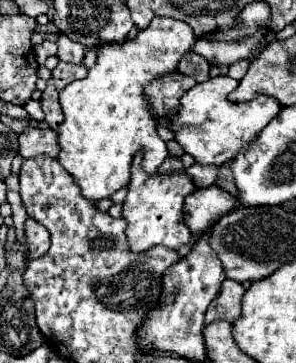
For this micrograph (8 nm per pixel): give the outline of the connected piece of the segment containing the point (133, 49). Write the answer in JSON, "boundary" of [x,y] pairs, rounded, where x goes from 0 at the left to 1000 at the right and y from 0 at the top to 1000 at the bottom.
{"boundary":[[[530,47],[510,74],[470,85],[449,113],[422,113],[409,124],[341,124],[328,140],[328,174],[294,196],[294,212],[247,223],[199,251],[199,284],[220,328],[193,350],[193,388],[206,410],[193,438],[220,471],[247,482],[294,554],[328,559],[422,515],[436,504],[449,427],[470,410],[483,410],[476,455],[490,477],[530,477],[530,460],[564,433],[564,405],[524,361],[530,333],[503,311],[483,245],[510,218],[591,196],[611,152],[645,140],[652,118],[659,96],[632,63]]]}

